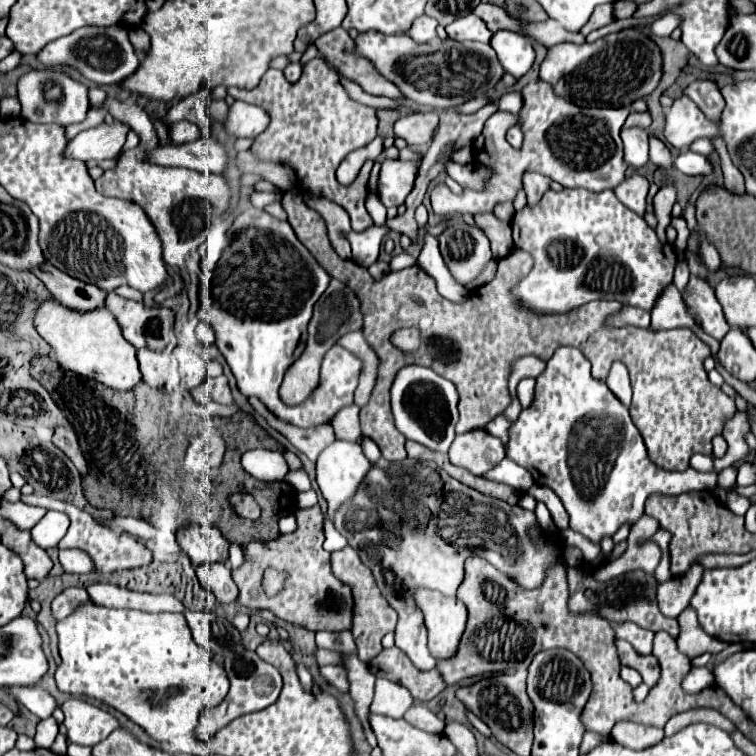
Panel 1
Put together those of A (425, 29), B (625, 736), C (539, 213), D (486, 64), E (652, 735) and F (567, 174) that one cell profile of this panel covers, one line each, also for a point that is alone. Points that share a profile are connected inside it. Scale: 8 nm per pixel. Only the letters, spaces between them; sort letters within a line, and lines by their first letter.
A
B E
C
D
F

